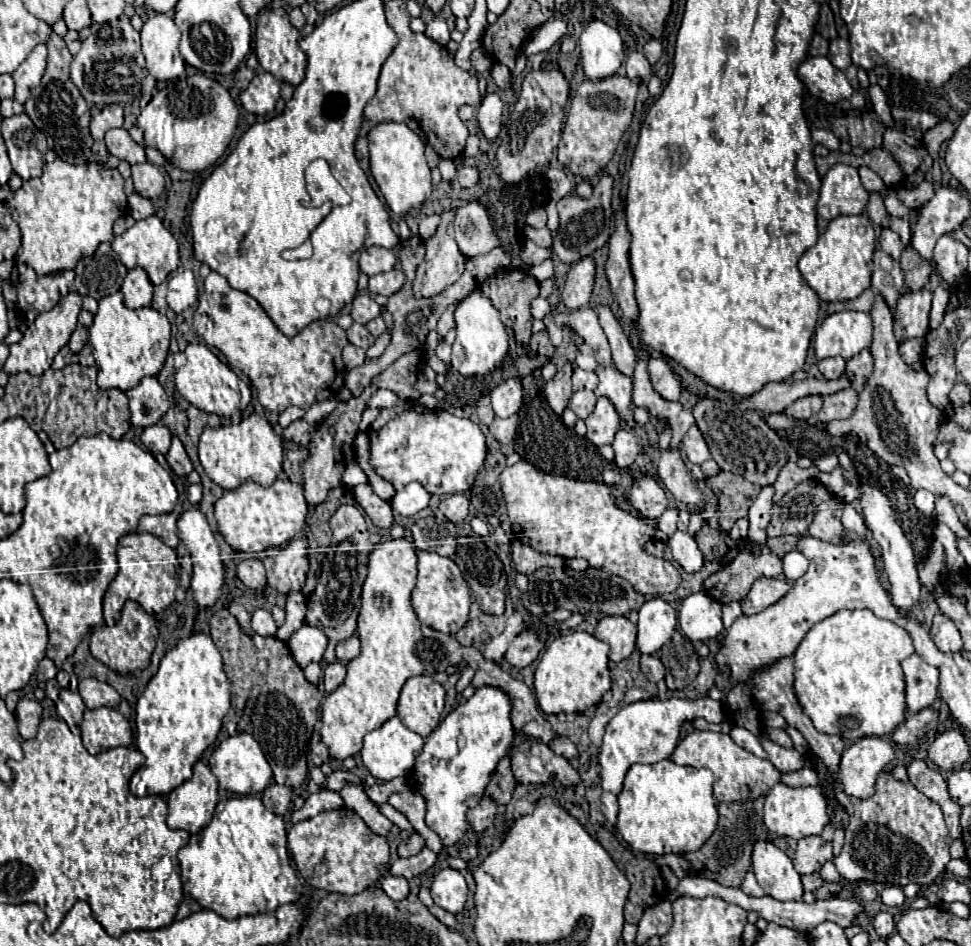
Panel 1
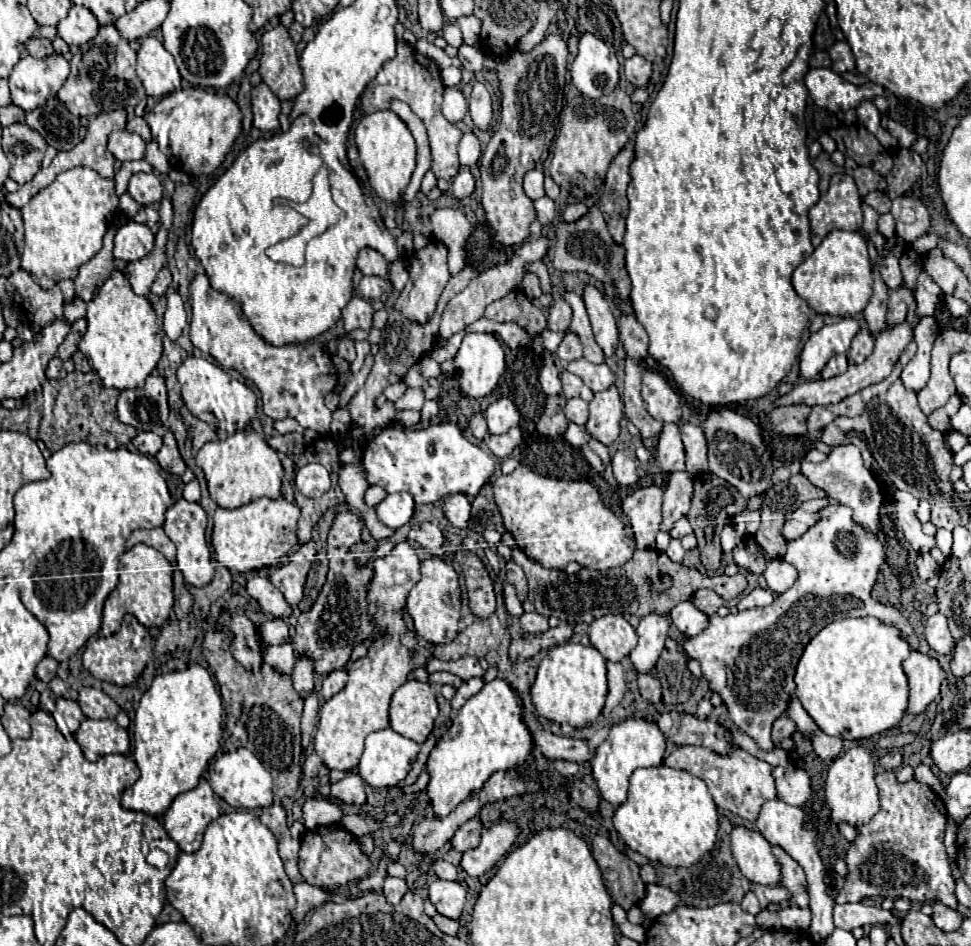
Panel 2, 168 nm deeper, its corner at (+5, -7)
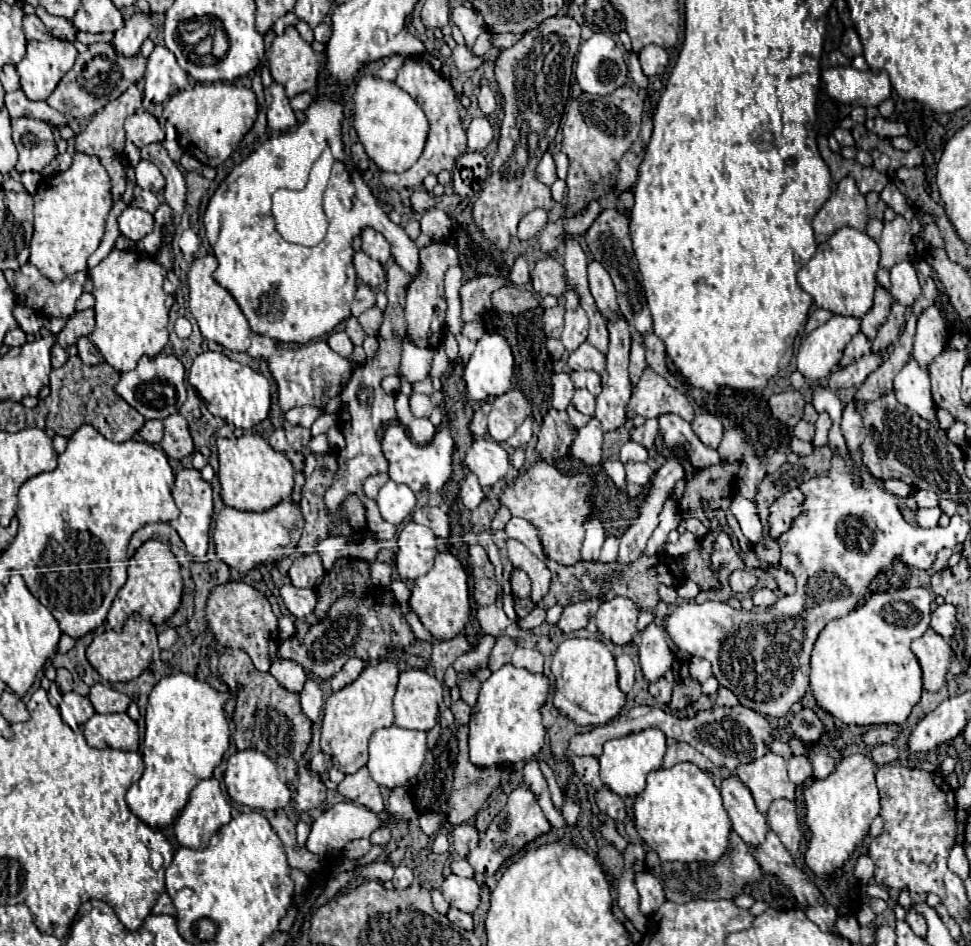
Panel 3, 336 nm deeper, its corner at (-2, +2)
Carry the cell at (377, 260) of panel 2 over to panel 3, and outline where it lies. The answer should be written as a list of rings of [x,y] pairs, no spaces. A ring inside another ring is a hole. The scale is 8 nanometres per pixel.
[[[365,229],[361,233],[361,241],[363,241],[363,251],[371,259],[379,261],[381,265],[385,265],[391,259],[391,245],[387,243],[387,239],[381,233],[377,233],[373,229]]]

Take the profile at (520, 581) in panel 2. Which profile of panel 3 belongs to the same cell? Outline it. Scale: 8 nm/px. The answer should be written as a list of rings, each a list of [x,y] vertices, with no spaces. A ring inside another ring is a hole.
[[[513,569],[511,587],[513,587],[513,595],[515,597],[529,597],[531,595],[531,579],[521,569]]]

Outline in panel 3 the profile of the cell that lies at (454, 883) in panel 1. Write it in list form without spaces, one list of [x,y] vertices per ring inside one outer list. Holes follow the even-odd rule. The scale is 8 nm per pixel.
[[[451,873],[449,877],[445,877],[441,893],[451,907],[465,913],[473,913],[479,905],[479,885],[475,879],[465,879]]]

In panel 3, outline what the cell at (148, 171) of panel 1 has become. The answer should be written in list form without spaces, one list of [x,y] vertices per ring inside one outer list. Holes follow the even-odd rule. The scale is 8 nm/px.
[[[139,161],[139,165],[135,167],[135,177],[137,177],[137,185],[141,189],[149,189],[149,191],[157,193],[165,187],[165,177],[151,161]]]

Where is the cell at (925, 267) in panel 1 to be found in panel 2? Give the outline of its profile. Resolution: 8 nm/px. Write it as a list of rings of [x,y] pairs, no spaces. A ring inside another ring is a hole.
[[[900,288],[900,290],[890,290],[888,292],[888,314],[886,314],[886,324],[882,330],[888,330],[890,326],[896,326],[900,322],[906,320],[908,308],[914,302],[914,292],[908,288]]]

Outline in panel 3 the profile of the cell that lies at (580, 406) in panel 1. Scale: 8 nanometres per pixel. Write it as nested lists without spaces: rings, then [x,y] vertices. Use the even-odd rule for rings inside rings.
[[[577,389],[575,395],[573,395],[571,405],[577,411],[581,411],[583,415],[593,415],[593,411],[595,411],[595,397],[587,389]]]

